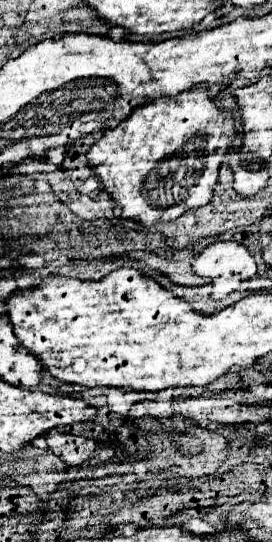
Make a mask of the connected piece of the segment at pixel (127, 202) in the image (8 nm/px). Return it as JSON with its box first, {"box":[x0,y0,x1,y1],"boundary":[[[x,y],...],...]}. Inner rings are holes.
{"box":[87,85,235,227],"boundary":[[[197,85],[179,93],[175,99],[147,101],[141,107],[135,107],[127,119],[123,119],[115,129],[103,133],[103,137],[89,149],[87,163],[95,167],[103,191],[107,191],[121,207],[121,217],[137,219],[151,227],[157,221],[175,221],[185,211],[209,203],[217,183],[219,165],[235,139],[235,119],[231,111],[221,109],[215,99],[209,97],[205,85]]]}

